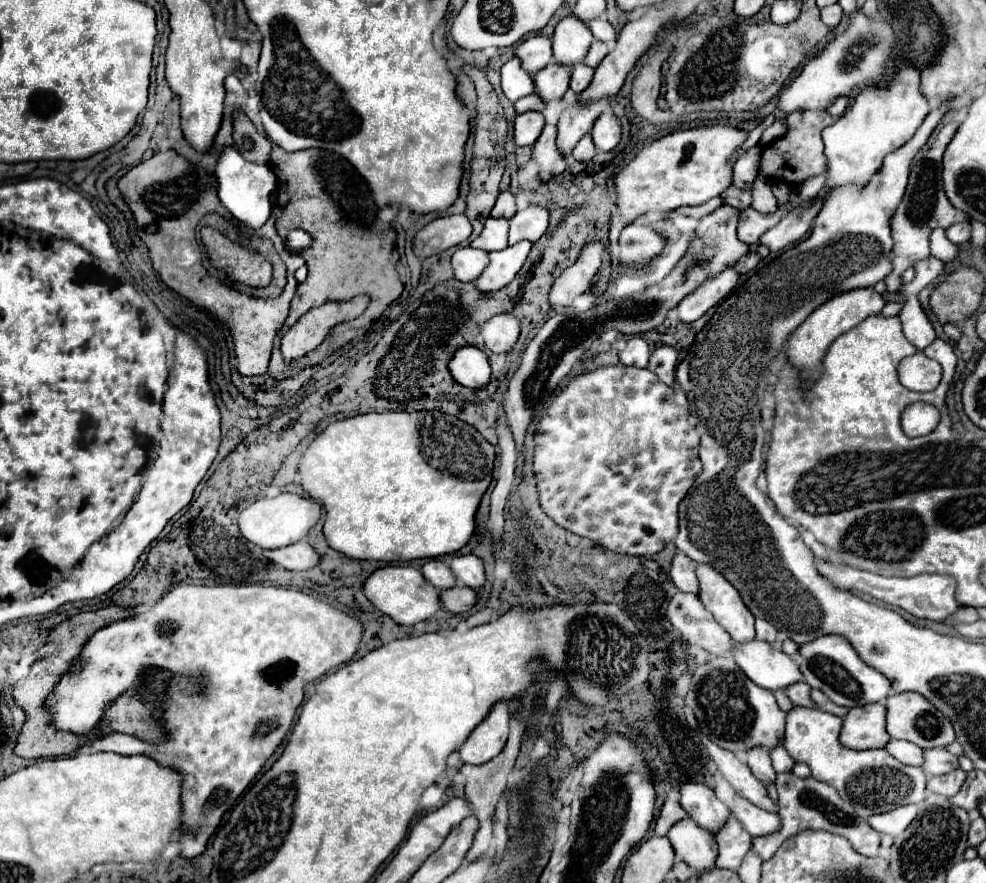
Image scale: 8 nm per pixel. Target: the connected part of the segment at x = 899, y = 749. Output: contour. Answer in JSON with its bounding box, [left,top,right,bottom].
[884,739,924,767]

